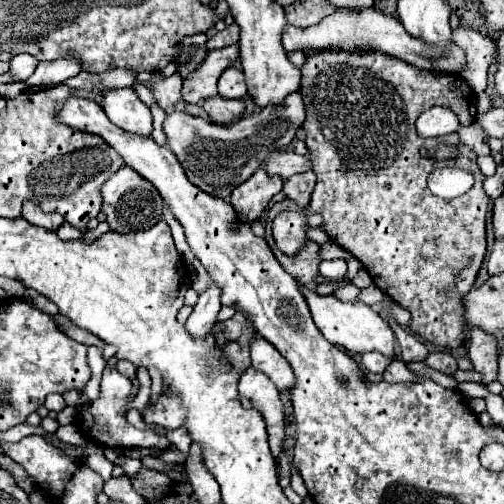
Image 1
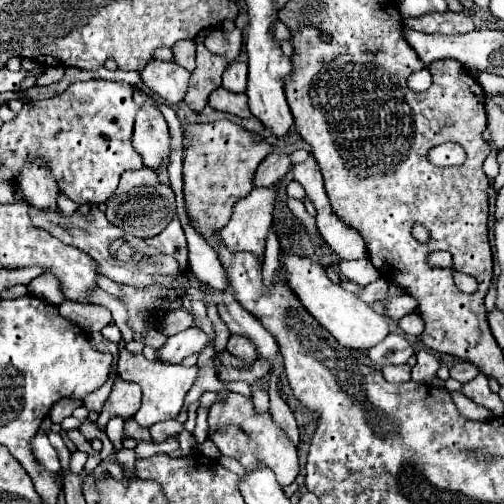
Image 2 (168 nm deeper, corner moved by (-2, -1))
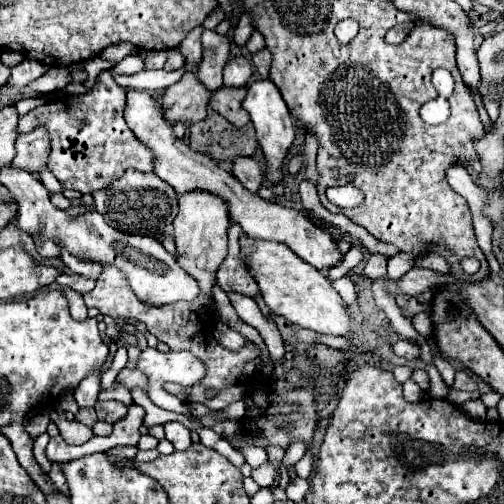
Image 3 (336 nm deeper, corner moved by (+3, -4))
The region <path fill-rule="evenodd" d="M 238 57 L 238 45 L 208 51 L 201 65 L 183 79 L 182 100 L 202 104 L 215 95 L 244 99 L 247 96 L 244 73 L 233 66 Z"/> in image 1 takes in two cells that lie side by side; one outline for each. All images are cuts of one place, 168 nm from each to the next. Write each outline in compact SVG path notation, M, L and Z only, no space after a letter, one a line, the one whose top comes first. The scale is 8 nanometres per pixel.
M238 45L208 51L201 65L183 79L182 100L191 104L202 104L208 98L218 95L221 74L235 64L238 57Z
M231 65L225 69L218 81L218 96L230 99L244 99L247 96L247 86L244 73Z

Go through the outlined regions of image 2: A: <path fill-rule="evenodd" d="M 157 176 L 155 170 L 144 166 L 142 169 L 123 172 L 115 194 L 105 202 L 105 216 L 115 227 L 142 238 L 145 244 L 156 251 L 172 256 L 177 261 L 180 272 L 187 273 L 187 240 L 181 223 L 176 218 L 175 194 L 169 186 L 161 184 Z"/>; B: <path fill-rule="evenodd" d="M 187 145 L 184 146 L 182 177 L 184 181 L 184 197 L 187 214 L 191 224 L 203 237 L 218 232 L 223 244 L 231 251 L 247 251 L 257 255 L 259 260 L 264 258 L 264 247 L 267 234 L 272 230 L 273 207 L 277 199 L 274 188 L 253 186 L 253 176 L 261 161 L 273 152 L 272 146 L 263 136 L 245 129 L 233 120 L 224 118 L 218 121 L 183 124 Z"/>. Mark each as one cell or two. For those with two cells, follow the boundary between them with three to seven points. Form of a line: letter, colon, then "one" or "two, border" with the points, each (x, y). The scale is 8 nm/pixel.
A: two, border (175, 218), (156, 234), (142, 238)
B: two, border (253, 186), (248, 193), (244, 194), (232, 206), (228, 221), (218, 232)

